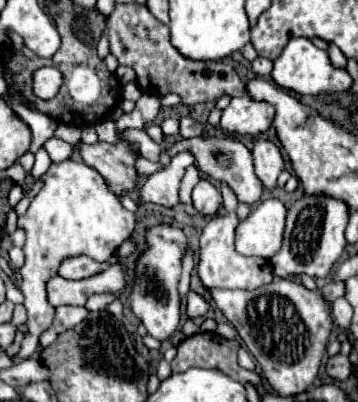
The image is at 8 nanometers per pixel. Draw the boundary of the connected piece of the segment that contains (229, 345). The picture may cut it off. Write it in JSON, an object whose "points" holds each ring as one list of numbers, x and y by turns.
{"points":[[209,331,197,333,179,343,177,355,171,361,171,369,175,373,187,371,189,367,219,369,221,373,239,381,239,373,249,373,249,371,239,367,237,349,239,349,237,339,223,339,219,335,211,335]]}

